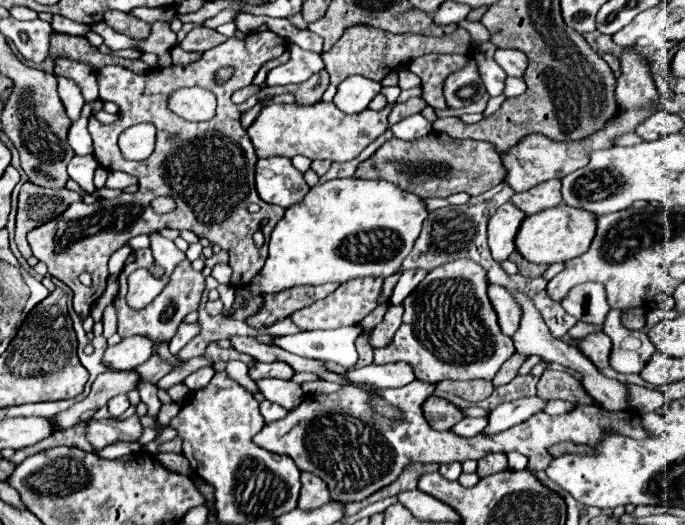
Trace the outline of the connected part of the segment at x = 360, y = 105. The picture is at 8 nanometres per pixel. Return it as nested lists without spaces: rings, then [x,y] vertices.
[[[352,75],[338,85],[338,93],[334,95],[334,103],[344,113],[360,113],[368,107],[368,103],[382,91],[382,85],[364,79],[360,75]]]

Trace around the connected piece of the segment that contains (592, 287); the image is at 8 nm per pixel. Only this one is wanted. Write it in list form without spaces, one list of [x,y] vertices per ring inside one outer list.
[[[600,283],[576,285],[576,289],[570,289],[568,297],[562,301],[562,307],[576,319],[590,325],[604,325],[610,311],[604,287]]]

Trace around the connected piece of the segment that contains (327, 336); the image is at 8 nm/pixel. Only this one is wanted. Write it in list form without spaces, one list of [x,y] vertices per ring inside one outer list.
[[[360,325],[340,327],[332,331],[300,331],[296,335],[276,337],[276,345],[300,357],[334,361],[346,369],[352,369],[358,361],[354,341],[360,333],[362,333]]]

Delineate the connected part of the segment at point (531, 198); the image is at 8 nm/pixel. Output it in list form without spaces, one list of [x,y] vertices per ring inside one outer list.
[[[550,179],[546,183],[536,185],[530,191],[524,193],[514,193],[510,199],[522,213],[526,215],[534,215],[538,211],[556,207],[562,203],[562,195],[560,195],[560,179]]]

